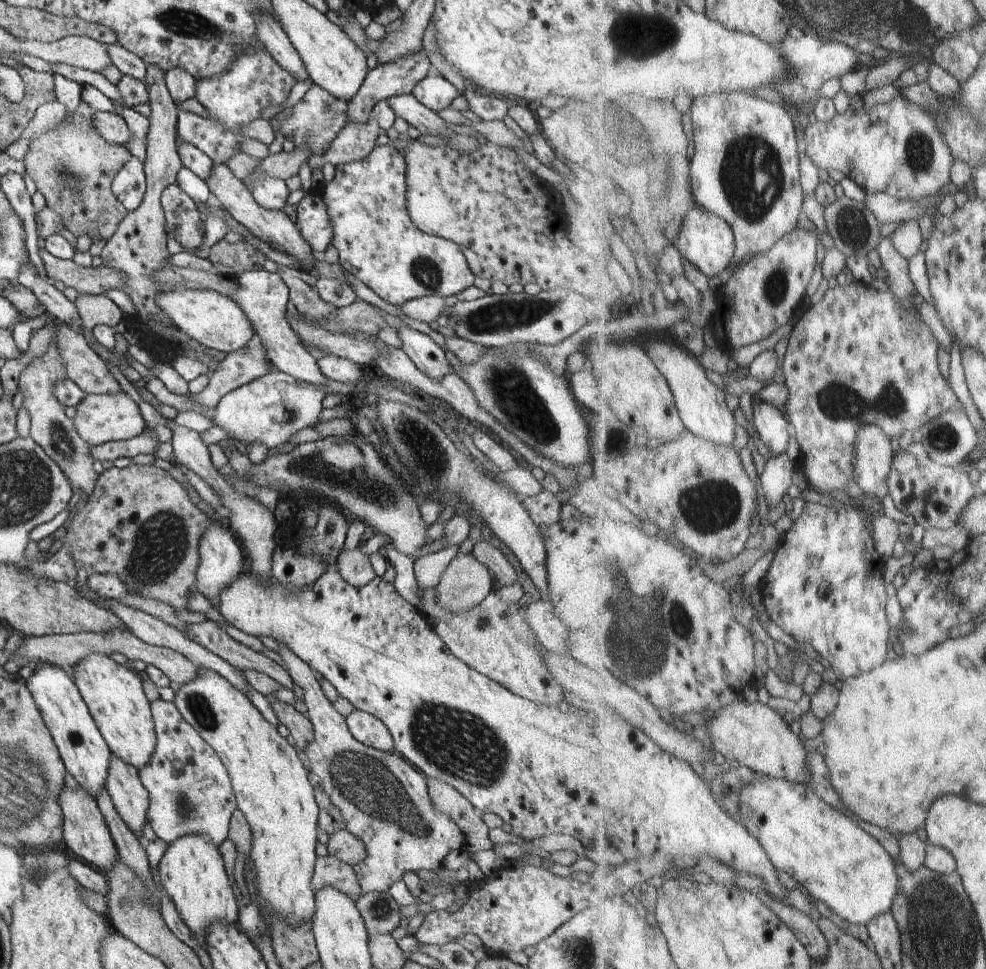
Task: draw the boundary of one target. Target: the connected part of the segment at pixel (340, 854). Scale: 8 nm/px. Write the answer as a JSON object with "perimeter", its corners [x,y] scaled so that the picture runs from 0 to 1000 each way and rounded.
{"perimeter":[[[353,857],[339,858],[334,863],[332,871],[333,881],[341,883],[343,888],[359,894],[363,890],[367,890],[373,881],[371,881],[371,873],[367,867],[359,863]]]}

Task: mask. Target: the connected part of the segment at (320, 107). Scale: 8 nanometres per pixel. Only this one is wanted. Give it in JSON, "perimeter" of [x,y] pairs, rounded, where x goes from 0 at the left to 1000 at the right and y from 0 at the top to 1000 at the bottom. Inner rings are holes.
{"perimeter":[[[323,88],[316,89],[308,98],[306,103],[303,103],[298,109],[294,120],[284,124],[284,126],[275,126],[278,136],[284,136],[288,142],[294,142],[298,147],[299,153],[312,153],[314,159],[327,159],[332,156],[332,153],[337,149],[337,146],[343,137],[352,128],[351,111],[353,104],[339,101],[333,93],[325,91]]]}

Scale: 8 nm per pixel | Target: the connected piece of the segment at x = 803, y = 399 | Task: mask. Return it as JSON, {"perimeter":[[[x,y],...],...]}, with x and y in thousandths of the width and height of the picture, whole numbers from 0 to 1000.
{"perimeter":[[[867,289],[862,294],[850,294],[847,297],[841,298],[837,307],[831,313],[825,315],[820,322],[811,328],[811,331],[806,334],[801,346],[799,362],[794,376],[793,390],[798,393],[801,402],[803,402],[803,415],[801,415],[799,421],[799,429],[804,437],[804,443],[807,444],[809,455],[816,469],[816,486],[820,496],[836,507],[858,507],[862,495],[867,494],[866,487],[868,487],[870,471],[870,448],[872,448],[872,442],[876,438],[892,438],[892,441],[898,442],[899,446],[906,453],[912,453],[922,445],[929,446],[929,444],[935,444],[939,438],[945,436],[945,433],[949,433],[952,429],[959,427],[959,425],[976,423],[976,425],[984,427],[982,421],[980,421],[980,417],[976,415],[976,411],[972,409],[963,391],[955,382],[954,359],[955,355],[951,353],[945,336],[939,334],[929,320],[919,318],[915,314],[915,310],[905,299],[895,300],[875,290]]]}

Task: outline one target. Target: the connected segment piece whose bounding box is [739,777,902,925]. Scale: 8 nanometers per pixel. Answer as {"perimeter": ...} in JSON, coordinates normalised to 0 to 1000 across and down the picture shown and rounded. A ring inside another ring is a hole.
{"perimeter":[[[776,802],[753,813],[749,847],[776,871],[785,892],[808,907],[823,928],[839,931],[866,953],[880,955],[906,939],[915,916],[911,885],[868,846],[834,824],[823,808]]]}

